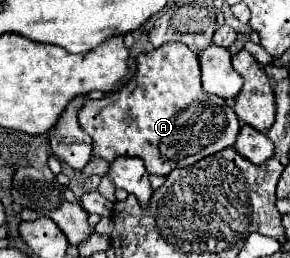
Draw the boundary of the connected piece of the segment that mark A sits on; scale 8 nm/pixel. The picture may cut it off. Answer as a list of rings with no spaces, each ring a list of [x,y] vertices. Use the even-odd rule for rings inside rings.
[[[164,44],[148,54],[136,58],[136,74],[116,92],[108,94],[102,100],[88,100],[78,112],[78,122],[86,134],[92,136],[92,154],[114,162],[118,156],[138,156],[144,160],[148,174],[168,176],[174,168],[190,166],[210,154],[216,154],[224,148],[230,148],[238,136],[240,124],[234,110],[220,96],[206,94],[200,82],[200,64],[198,54],[184,44]]]

